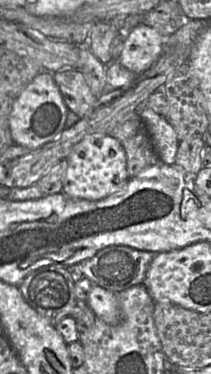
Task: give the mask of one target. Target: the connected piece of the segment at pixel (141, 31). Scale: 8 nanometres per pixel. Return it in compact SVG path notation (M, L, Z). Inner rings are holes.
M139 23L125 32L125 42L118 61L124 68L141 75L162 56L165 38L153 27Z

